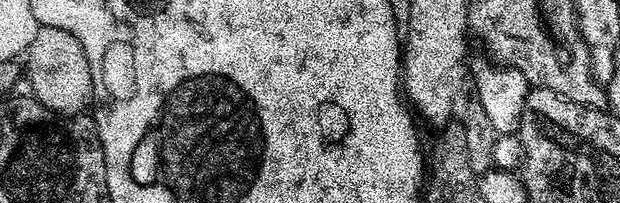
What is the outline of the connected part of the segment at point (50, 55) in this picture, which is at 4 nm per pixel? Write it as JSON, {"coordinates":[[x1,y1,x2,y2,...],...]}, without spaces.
{"coordinates":[[58,27,37,28,36,38,26,50,26,85,28,83,31,96,42,102,52,113,61,117,74,117,85,112,87,105,93,104,92,80,90,79,90,63,86,63,86,51,82,51,82,43,70,35,70,31,58,31]]}

